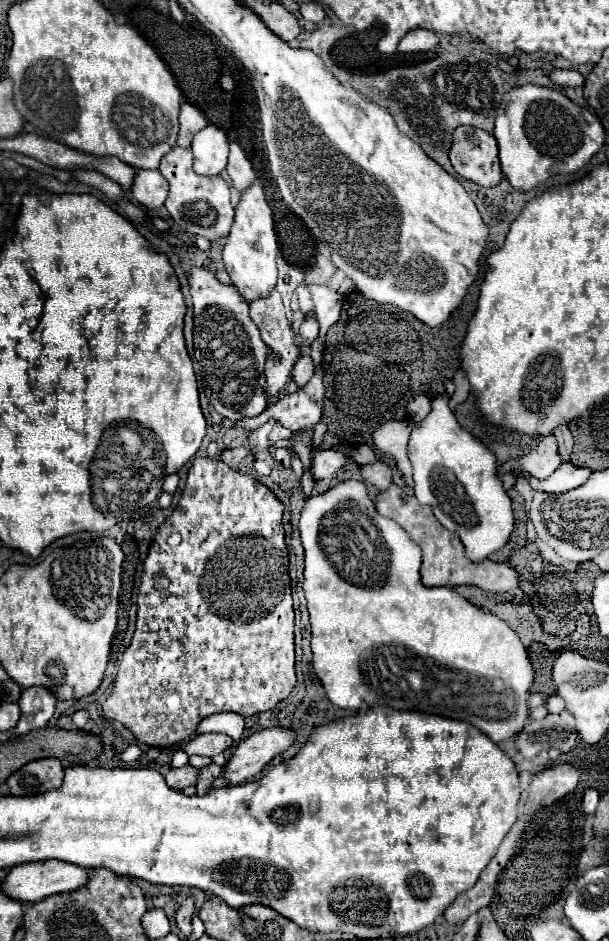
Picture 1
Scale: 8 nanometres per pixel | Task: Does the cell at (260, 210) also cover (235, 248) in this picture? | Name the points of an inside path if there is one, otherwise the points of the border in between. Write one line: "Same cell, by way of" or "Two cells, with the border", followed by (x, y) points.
Same cell, by way of (252, 230)

